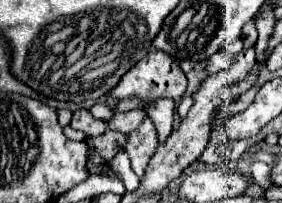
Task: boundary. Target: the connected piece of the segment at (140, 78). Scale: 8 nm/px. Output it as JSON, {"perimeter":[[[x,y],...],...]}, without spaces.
{"perimeter":[[[150,51],[142,61],[138,61],[116,89],[112,89],[112,97],[128,99],[132,95],[140,97],[144,103],[168,97],[180,99],[186,91],[186,75],[180,69],[178,61],[172,61],[168,53]]]}

